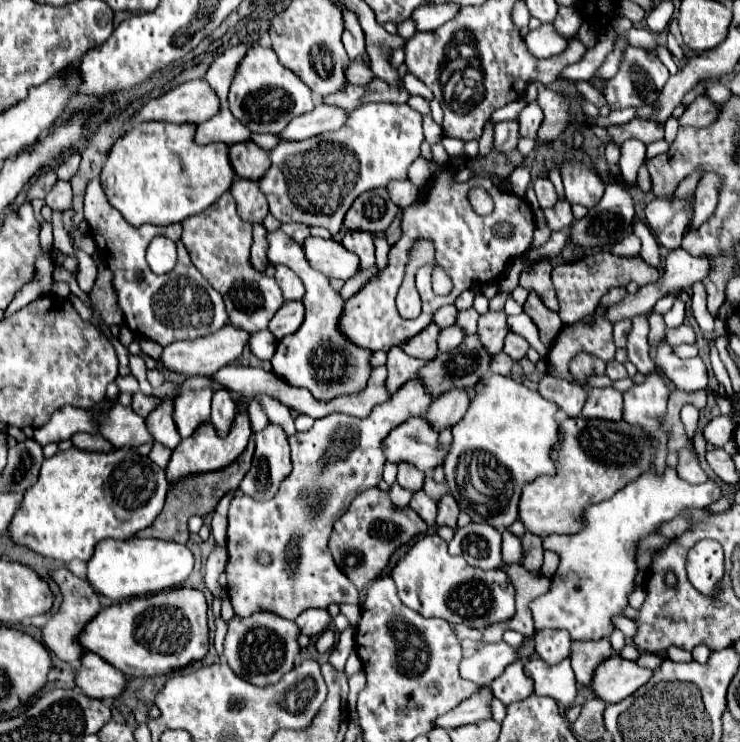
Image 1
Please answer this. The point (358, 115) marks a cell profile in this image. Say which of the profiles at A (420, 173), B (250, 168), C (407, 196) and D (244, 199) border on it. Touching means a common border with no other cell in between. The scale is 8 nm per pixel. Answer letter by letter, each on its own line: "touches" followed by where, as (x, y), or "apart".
A: touches (410, 164)
B: touches (268, 168)
C: touches (395, 179)
D: touches (264, 195)

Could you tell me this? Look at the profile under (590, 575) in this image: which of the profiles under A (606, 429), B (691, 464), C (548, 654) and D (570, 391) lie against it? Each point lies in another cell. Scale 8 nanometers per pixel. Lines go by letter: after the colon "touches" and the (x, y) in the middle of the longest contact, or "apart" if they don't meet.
A: touches (595, 503)
B: touches (687, 480)
C: touches (557, 628)
D: apart

